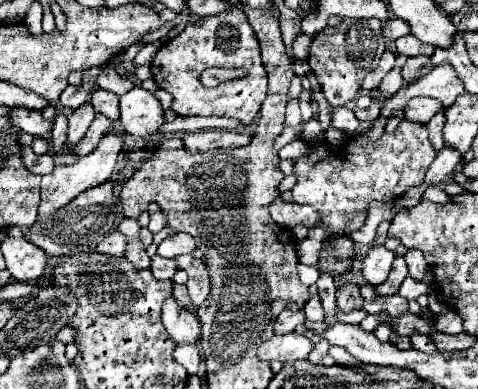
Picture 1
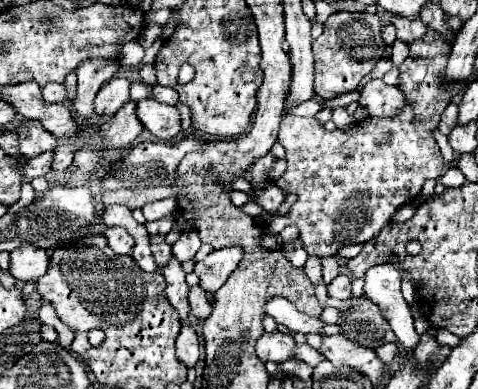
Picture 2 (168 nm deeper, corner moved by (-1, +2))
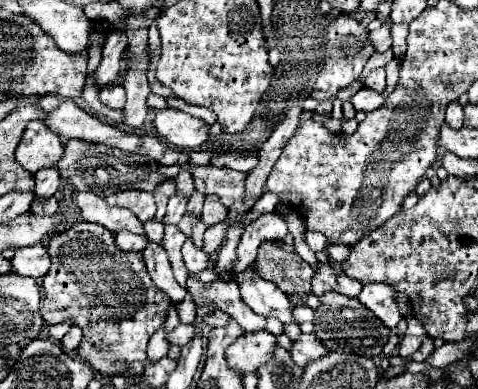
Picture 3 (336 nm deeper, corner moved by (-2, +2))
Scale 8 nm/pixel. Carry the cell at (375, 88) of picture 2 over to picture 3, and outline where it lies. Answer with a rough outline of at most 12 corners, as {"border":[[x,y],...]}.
{"border":[[365,86],[351,98],[355,110],[377,110],[387,102],[385,92]]}

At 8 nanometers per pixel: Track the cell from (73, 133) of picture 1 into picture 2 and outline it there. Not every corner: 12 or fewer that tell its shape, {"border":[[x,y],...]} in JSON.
{"border":[[90,58],[78,66],[78,116],[94,112],[94,96],[116,76],[116,58]]}

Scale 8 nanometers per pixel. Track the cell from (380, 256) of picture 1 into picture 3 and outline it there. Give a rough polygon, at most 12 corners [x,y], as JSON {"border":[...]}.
{"border":[[367,284],[357,300],[389,328],[403,320],[391,284]]}

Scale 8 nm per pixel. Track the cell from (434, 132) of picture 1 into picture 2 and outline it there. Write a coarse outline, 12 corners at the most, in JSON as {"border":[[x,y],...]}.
{"border":[[450,104],[442,112],[440,132],[450,134],[458,122],[458,106]]}

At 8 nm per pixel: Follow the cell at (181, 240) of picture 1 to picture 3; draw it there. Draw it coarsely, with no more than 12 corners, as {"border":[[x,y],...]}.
{"border":[[187,238],[183,260],[191,274],[205,270],[207,252]]}

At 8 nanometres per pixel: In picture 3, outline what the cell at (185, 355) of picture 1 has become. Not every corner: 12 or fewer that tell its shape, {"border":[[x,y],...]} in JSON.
{"border":[[179,324],[167,338],[185,346],[195,336],[195,326]]}

